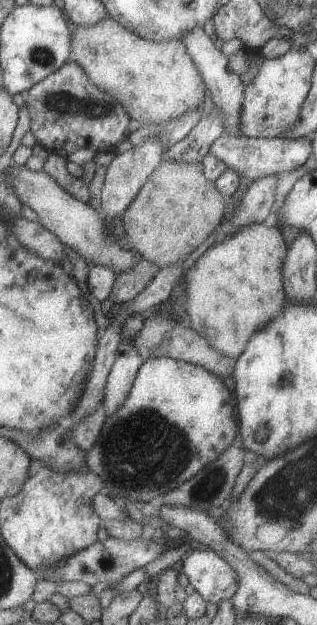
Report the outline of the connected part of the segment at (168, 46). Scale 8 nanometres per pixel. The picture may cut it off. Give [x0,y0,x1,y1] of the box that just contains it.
[69,16,207,123]

